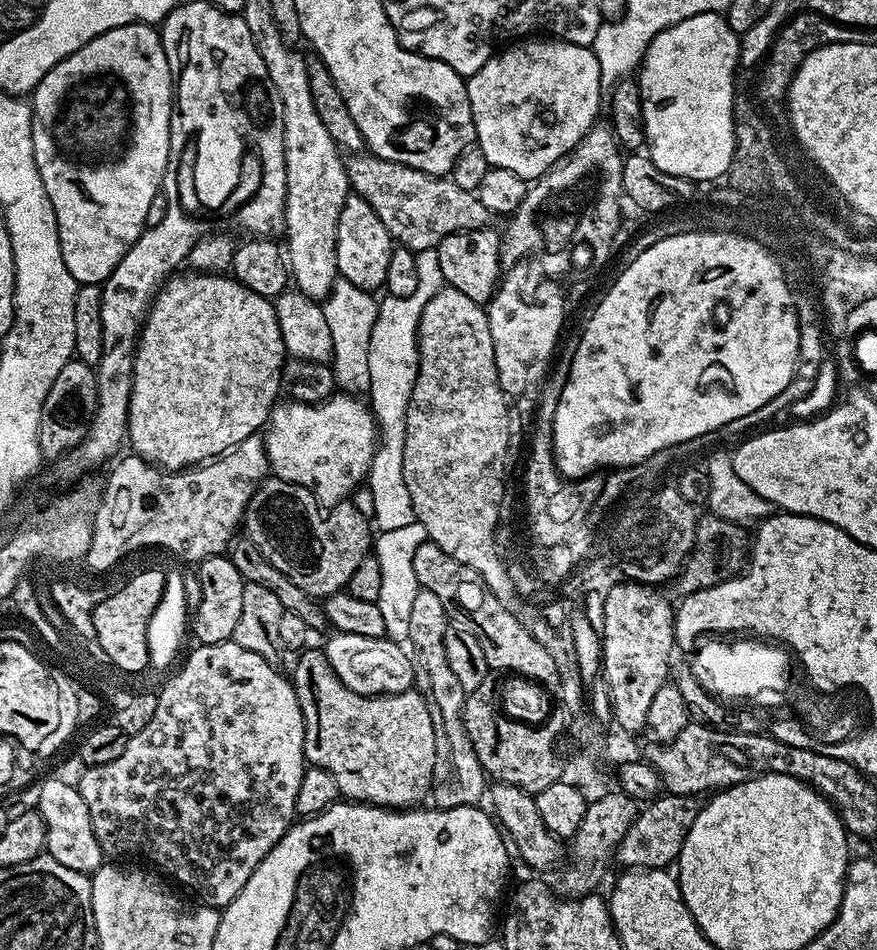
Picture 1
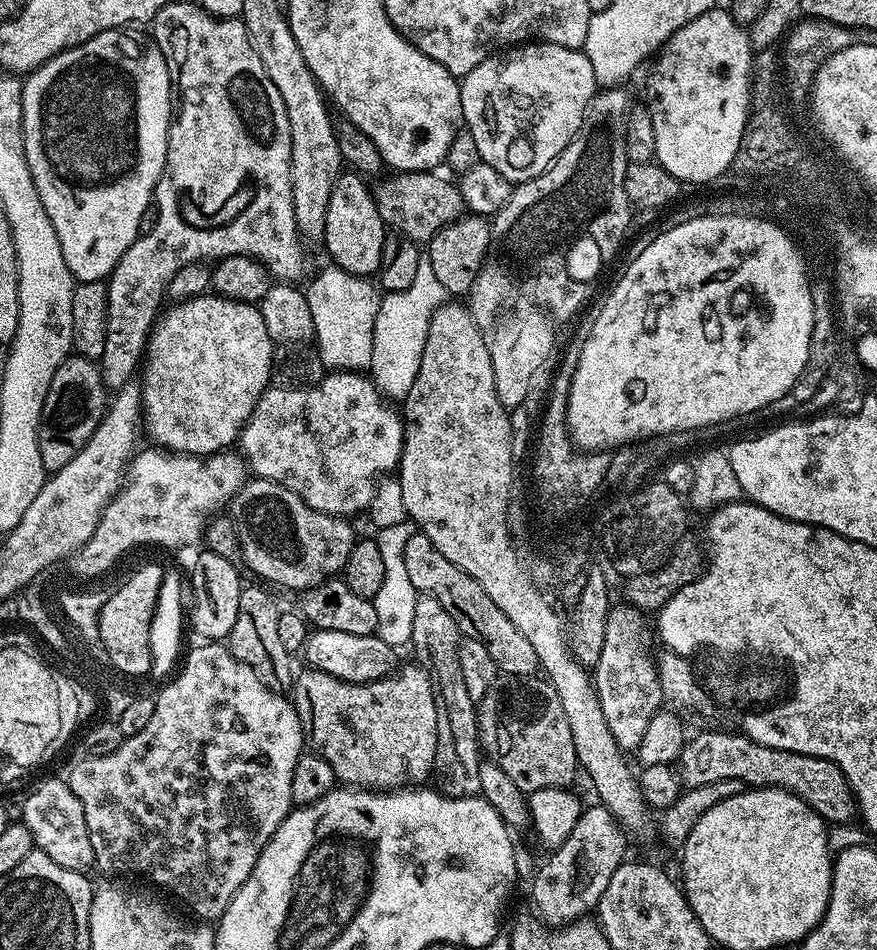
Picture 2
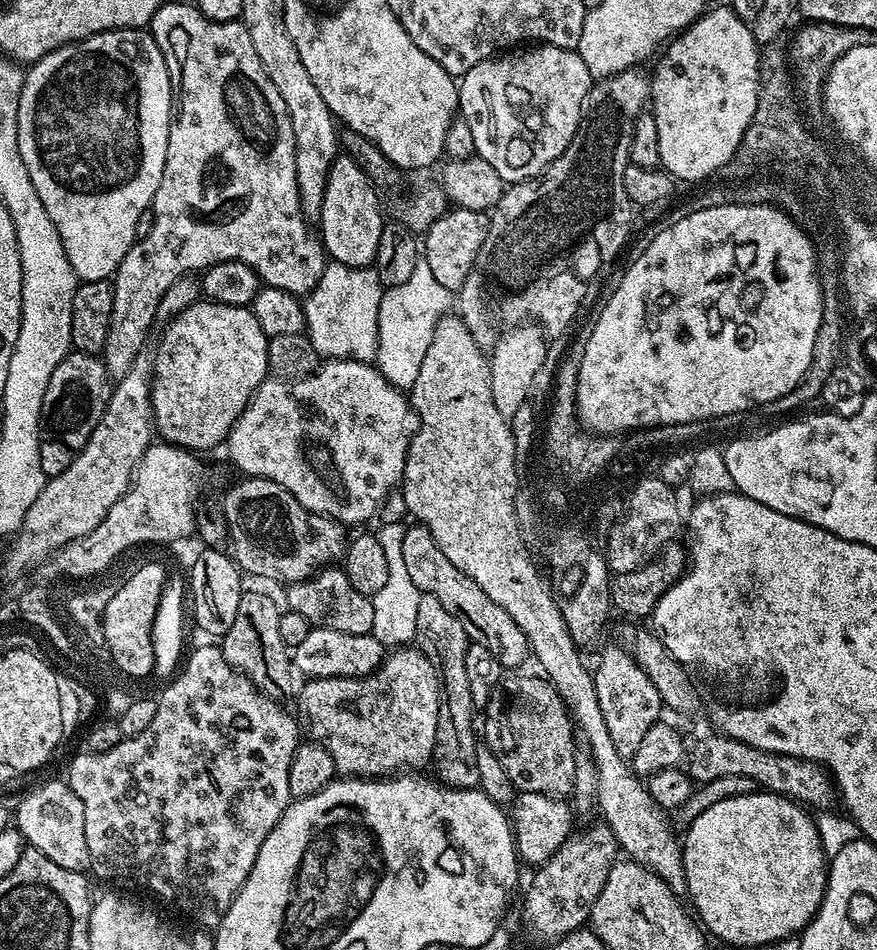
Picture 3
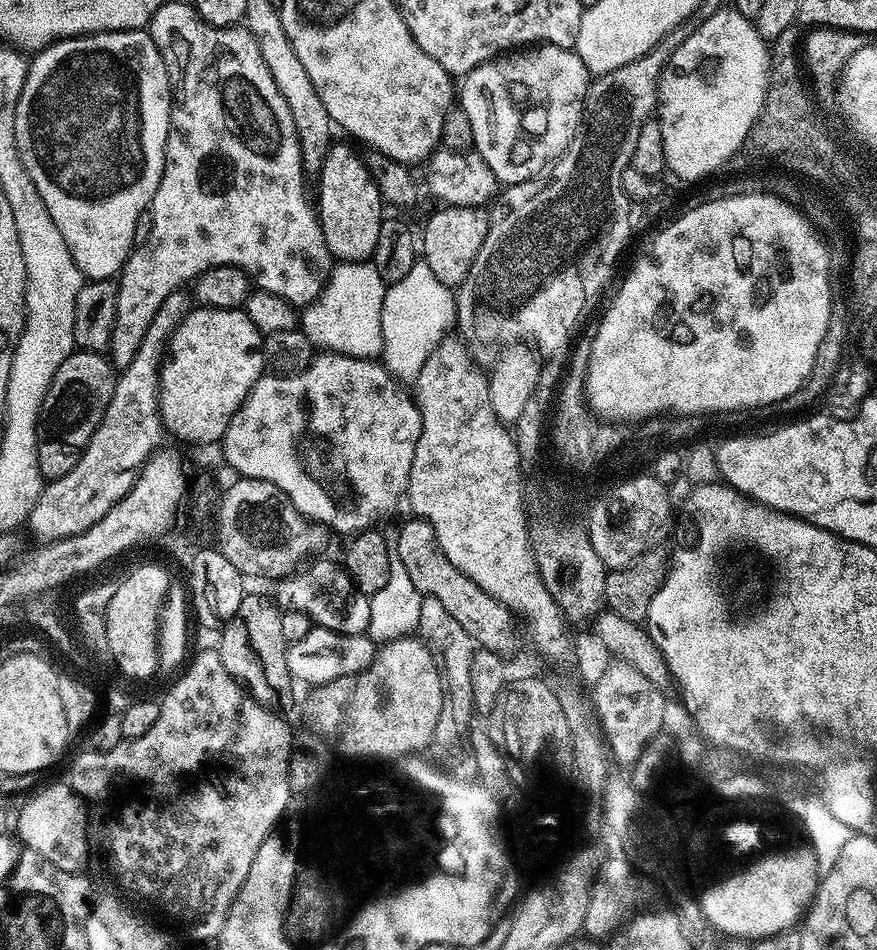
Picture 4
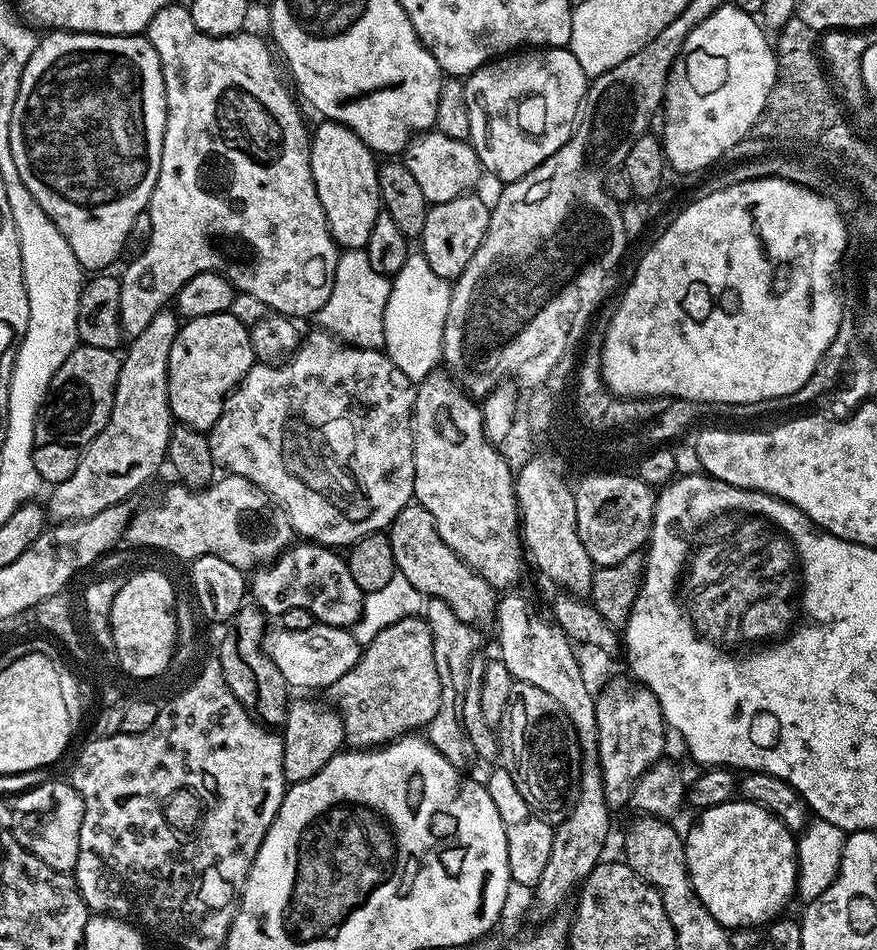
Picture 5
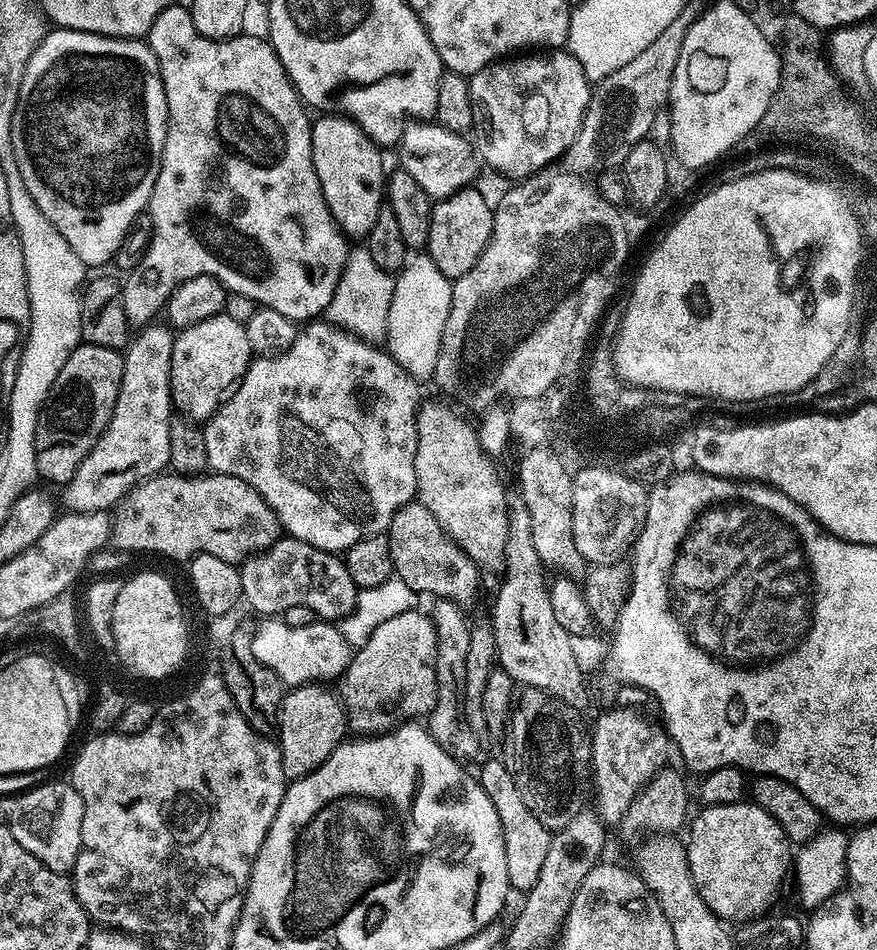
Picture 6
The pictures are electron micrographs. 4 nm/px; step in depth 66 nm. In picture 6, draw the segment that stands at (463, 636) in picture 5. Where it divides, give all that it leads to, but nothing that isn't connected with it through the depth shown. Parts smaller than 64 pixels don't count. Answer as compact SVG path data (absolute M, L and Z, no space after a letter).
M437 599L430 608L432 625L436 631L438 642L438 658L436 659L436 701L432 711L426 717L428 732L446 750L446 754L455 760L469 762L480 752L481 733L475 732L464 713L464 683L466 682L466 654L470 650L470 620L464 617L465 609L453 600Z

